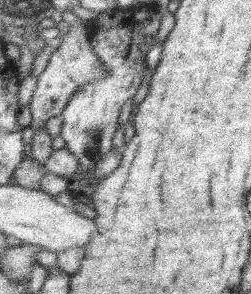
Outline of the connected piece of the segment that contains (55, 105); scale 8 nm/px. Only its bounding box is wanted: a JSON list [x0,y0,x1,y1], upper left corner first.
[30,19,111,132]

